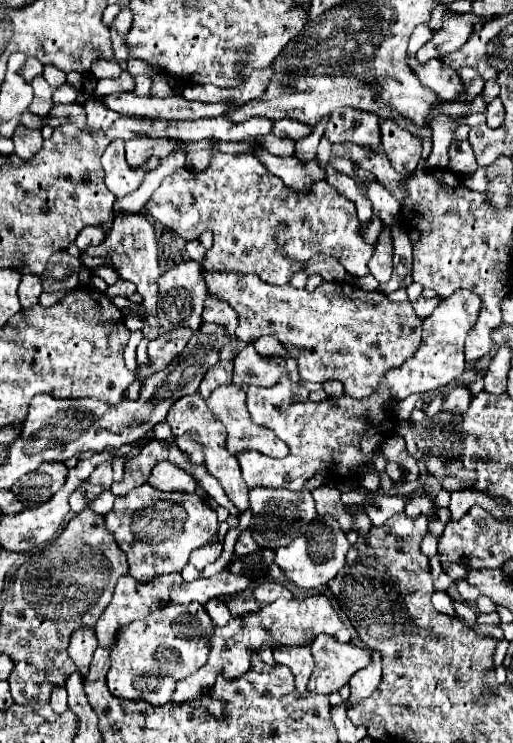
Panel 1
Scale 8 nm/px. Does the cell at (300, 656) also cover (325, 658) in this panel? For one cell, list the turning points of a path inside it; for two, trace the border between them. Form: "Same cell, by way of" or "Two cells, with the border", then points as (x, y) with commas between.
Two cells, with the border (309, 693), (308, 683), (310, 677), (312, 676), (312, 673), (314, 672), (315, 667), (314, 656), (312, 655), (312, 650), (310, 649), (310, 646)

